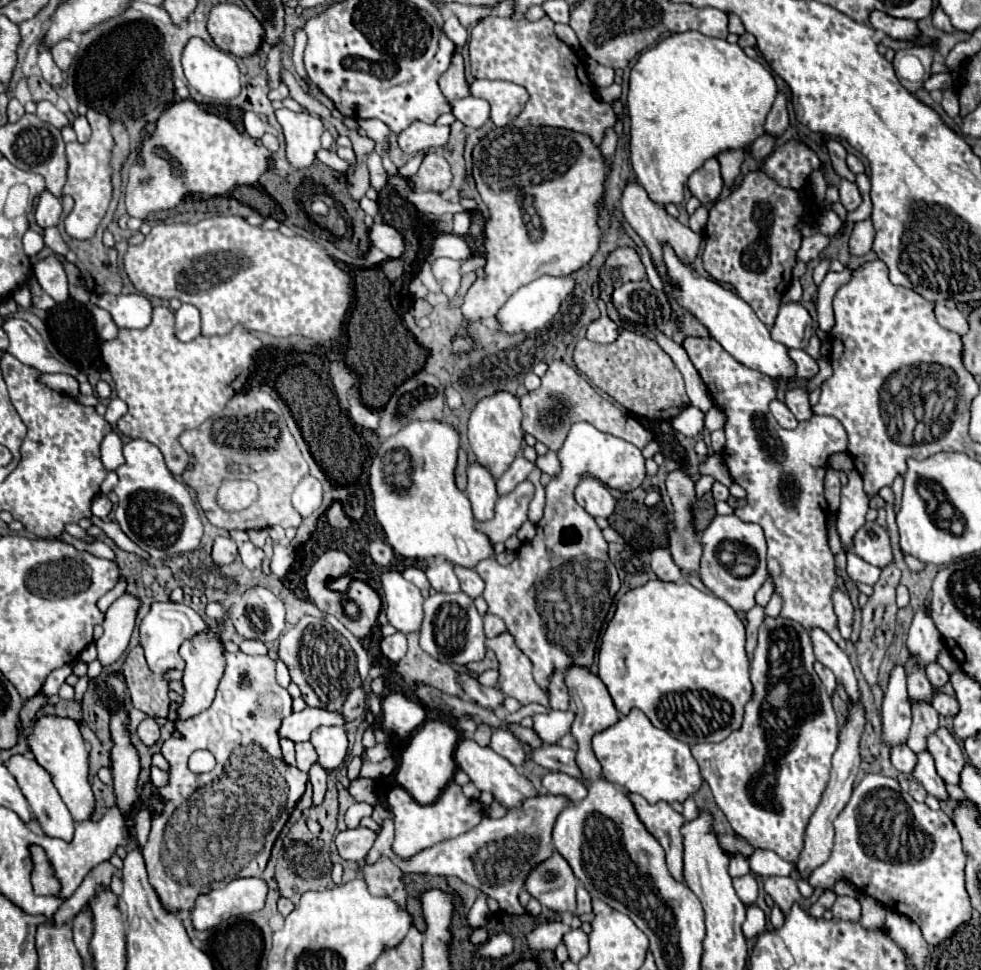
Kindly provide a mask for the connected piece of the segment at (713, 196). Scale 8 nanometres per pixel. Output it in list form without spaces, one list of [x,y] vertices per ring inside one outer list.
[[[717,159],[705,161],[705,165],[701,169],[697,169],[693,173],[693,177],[689,177],[687,187],[701,203],[717,201],[717,197],[721,195],[721,189],[723,189],[723,177],[719,171],[719,161]]]

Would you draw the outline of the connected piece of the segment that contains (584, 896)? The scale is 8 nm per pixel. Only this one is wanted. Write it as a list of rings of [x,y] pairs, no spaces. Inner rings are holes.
[[[583,885],[577,887],[577,909],[573,915],[583,915],[583,913],[591,913],[591,897],[587,893],[587,889]]]

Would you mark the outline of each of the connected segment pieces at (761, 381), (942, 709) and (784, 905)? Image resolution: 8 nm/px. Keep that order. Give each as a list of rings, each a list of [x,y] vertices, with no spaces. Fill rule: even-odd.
[[[685,337],[683,347],[699,371],[703,383],[709,389],[709,395],[713,403],[725,413],[725,435],[727,445],[723,453],[723,461],[729,469],[729,475],[733,483],[741,485],[747,491],[747,505],[741,509],[735,509],[735,515],[739,519],[749,519],[751,523],[757,523],[765,531],[767,539],[767,571],[773,579],[775,593],[783,599],[781,617],[793,619],[801,623],[805,629],[821,627],[829,633],[829,637],[845,649],[845,639],[839,635],[837,629],[837,615],[833,613],[833,601],[831,593],[833,589],[845,589],[845,581],[837,575],[833,553],[827,543],[827,517],[829,507],[823,495],[823,477],[827,469],[827,459],[833,453],[847,451],[847,433],[845,427],[835,417],[825,415],[813,415],[809,421],[801,421],[797,429],[787,431],[783,429],[775,417],[769,413],[769,403],[775,399],[777,393],[777,377],[765,377],[759,371],[753,371],[749,367],[743,367],[739,361],[735,361],[715,339],[711,337]]]
[[[937,693],[931,701],[932,706],[937,713],[943,716],[955,716],[959,711],[959,704],[955,697],[945,695],[945,693]]]
[[[767,877],[765,879],[765,891],[771,895],[771,899],[781,907],[783,913],[789,913],[789,909],[797,903],[805,913],[809,913],[811,905],[817,901],[817,895],[803,897],[797,889],[797,883],[791,877]]]

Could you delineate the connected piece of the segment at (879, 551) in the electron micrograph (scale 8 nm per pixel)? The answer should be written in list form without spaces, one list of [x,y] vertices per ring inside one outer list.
[[[867,521],[853,539],[853,553],[881,569],[893,563],[893,549],[887,529],[883,529],[875,521]]]

